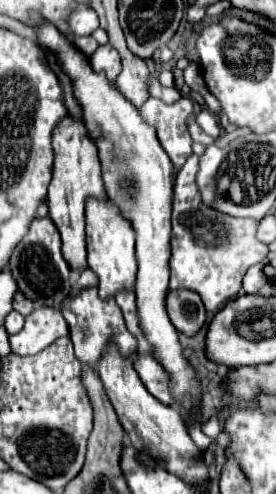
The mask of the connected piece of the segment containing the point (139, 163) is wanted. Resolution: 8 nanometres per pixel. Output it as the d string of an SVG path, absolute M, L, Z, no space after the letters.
M38 20L38 24L32 24L32 28L36 30L38 40L54 50L54 54L58 56L58 64L62 66L62 70L72 78L74 82L74 96L78 100L78 104L82 106L84 112L84 120L86 120L86 128L90 138L94 140L94 144L98 146L98 156L102 162L102 178L104 178L104 188L108 198L120 208L120 212L132 222L134 230L136 230L136 258L138 258L138 278L136 278L136 302L138 302L138 310L140 310L140 324L144 334L148 336L148 342L154 346L156 352L156 360L164 366L164 370L170 376L170 388L176 396L176 402L180 404L184 394L190 394L194 400L202 398L202 390L200 390L200 382L196 378L196 372L192 370L192 366L188 366L188 360L182 356L182 346L178 342L178 332L172 326L172 322L168 320L166 314L166 292L168 292L168 278L170 278L170 270L168 270L168 260L170 260L170 212L172 212L172 162L168 160L168 154L160 148L160 142L156 138L156 130L152 126L148 126L140 112L116 90L116 86L112 82L106 80L104 74L96 74L88 60L84 60L84 54L78 54L78 50L74 46L68 44L68 40L52 26L52 24L42 24L42 20Z

